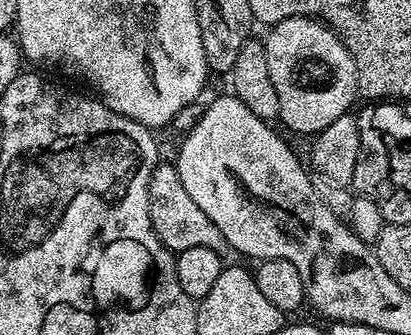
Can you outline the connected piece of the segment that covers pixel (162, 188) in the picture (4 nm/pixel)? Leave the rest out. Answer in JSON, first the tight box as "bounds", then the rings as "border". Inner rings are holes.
{"bounds":[148,164,226,253],"border":[[[157,164],[150,179],[148,202],[152,216],[152,229],[168,249],[181,253],[190,247],[210,247],[217,251],[225,248],[226,242],[218,227],[209,219],[206,211],[202,211],[202,207],[198,207],[198,203],[190,199],[190,191],[186,191],[180,178],[179,168],[175,164]]]}

